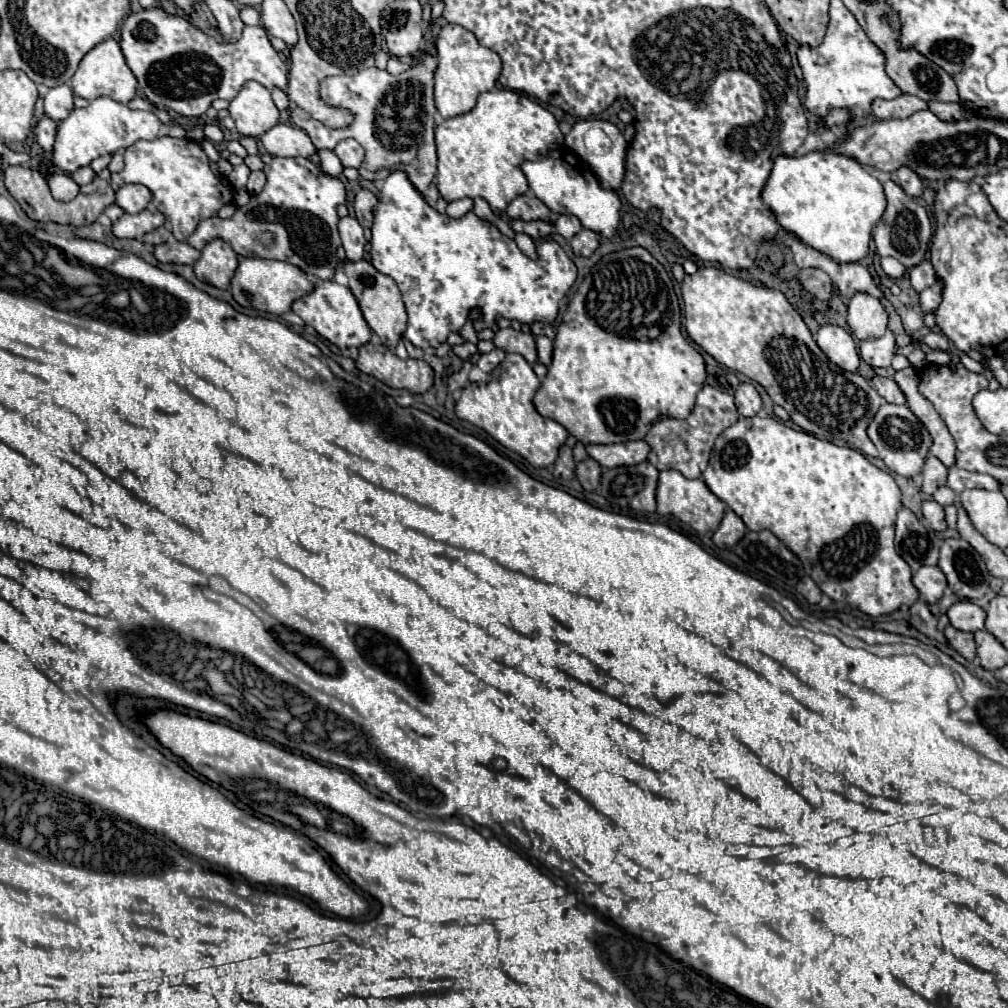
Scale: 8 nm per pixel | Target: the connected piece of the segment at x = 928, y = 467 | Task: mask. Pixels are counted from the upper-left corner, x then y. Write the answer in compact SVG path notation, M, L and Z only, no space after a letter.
M927 456L925 466L923 466L923 472L921 472L921 476L923 476L921 492L925 492L925 494L931 496L937 488L941 488L941 486L945 484L947 474L949 474L949 470L947 470L947 468L937 460L937 458Z

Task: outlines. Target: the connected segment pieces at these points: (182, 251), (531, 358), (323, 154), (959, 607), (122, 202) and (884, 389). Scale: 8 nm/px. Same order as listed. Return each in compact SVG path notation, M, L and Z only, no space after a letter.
M165 242L155 246L155 258L159 262L171 262L171 264L189 264L193 266L199 260L201 252L195 250L187 242Z
M499 328L495 332L493 344L505 352L517 352L521 354L531 366L537 362L537 350L535 350L535 338L529 332L519 332L513 328Z
M323 148L323 150L317 150L317 154L319 154L319 164L321 164L321 170L325 172L325 174L329 174L329 176L339 176L341 172L343 172L343 166L341 166L341 160L337 158L337 154L333 152L333 150L327 150L327 148Z
M959 600L947 610L947 616L951 620L951 626L963 632L977 632L983 630L985 622L985 612L981 606L969 602L969 600Z
M125 184L117 190L117 200L115 204L121 206L127 214L137 214L141 210L147 208L149 204L149 190L145 190L145 186L141 184Z
M873 376L871 378L871 384L875 386L875 390L891 404L905 404L905 396L901 394L899 386L891 380L891 378L883 378L883 376Z

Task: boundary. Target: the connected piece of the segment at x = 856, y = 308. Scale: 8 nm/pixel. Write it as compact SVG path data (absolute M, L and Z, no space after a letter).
M859 292L849 302L847 324L851 328L851 334L859 340L879 338L887 330L887 312L877 298Z

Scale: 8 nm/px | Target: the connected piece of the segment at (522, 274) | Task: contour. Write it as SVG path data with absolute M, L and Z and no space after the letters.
M401 172L389 174L389 178L383 182L381 192L383 192L383 196L381 196L381 200L379 200L379 208L377 208L377 214L375 214L375 222L373 222L373 228L371 228L371 232L373 232L373 240L371 240L371 256L373 256L373 260L371 260L371 264L373 264L379 272L383 272L383 274L387 274L387 276L391 276L391 278L395 280L395 284L397 284L401 296L403 296L405 310L407 310L407 328L405 328L405 334L403 334L403 336L405 336L413 346L417 346L417 348L421 348L421 350L437 348L439 344L443 344L443 342L447 340L447 334L449 334L449 332L459 332L459 328L465 324L465 320L469 318L469 312L471 312L473 308L479 308L479 310L481 310L481 316L479 316L477 320L473 320L477 332L483 330L483 328L489 328L489 326L491 326L493 322L497 322L497 318L501 318L501 316L505 316L505 318L509 318L509 320L519 320L521 324L533 324L533 322L553 324L553 322L555 322L557 312L559 312L559 302L565 298L565 294L569 292L569 288L573 286L573 282L575 282L575 278L577 278L577 270L575 270L573 260L565 254L565 250L563 250L555 240L545 240L545 242L537 244L537 254L539 254L539 258L537 258L537 260L531 260L531 258L527 258L527 256L517 248L517 244L515 244L511 238L503 238L503 234L497 230L497 226L495 226L493 222L481 220L479 216L475 216L475 212L467 212L463 218L453 220L453 218L447 218L445 214L439 214L437 210L433 210L433 208L425 202L425 198L423 198L421 194L417 194L417 190L413 190L413 184L411 184L411 182L405 178L405 174L401 174Z

